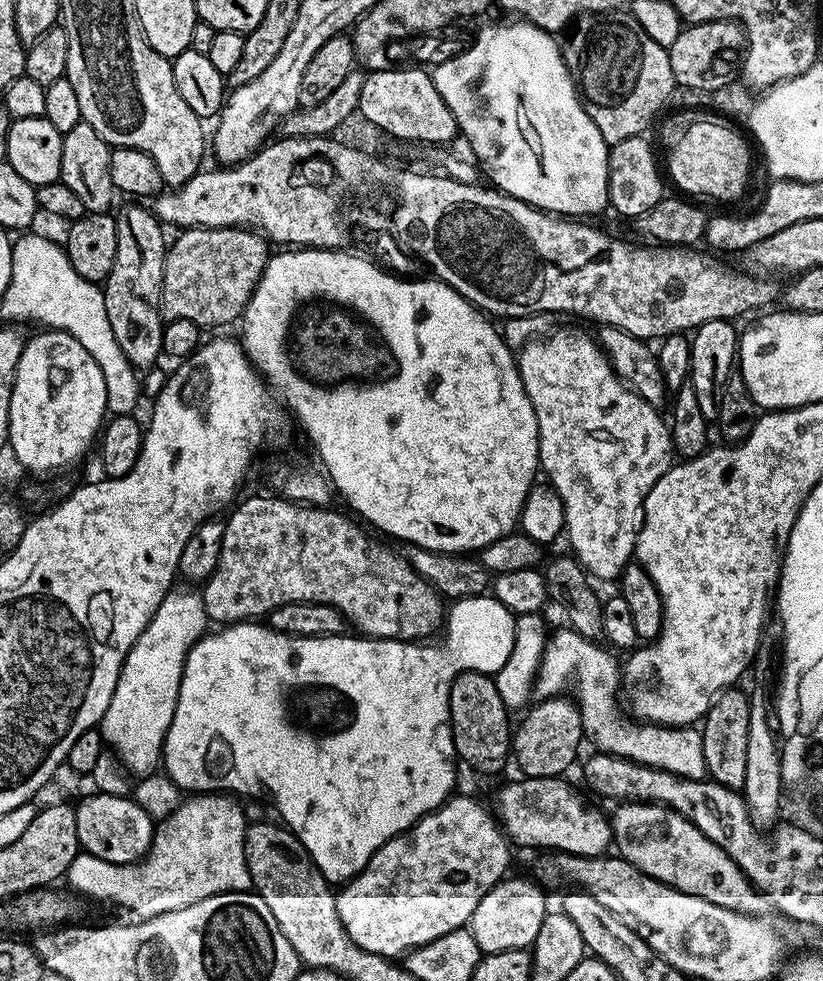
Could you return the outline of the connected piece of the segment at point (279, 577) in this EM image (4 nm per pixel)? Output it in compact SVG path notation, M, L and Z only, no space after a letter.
M275 494L267 495L252 496L244 501L241 499L227 513L217 568L202 584L202 599L209 621L216 623L217 620L217 625L227 626L267 617L278 606L290 602L318 602L334 605L345 621L356 627L353 629L359 635L373 640L420 642L431 637L428 635L445 623L446 604L436 587L423 580L410 566L408 559L391 548L391 543L377 538L351 515L348 517L340 512L331 512L331 507L314 508Z

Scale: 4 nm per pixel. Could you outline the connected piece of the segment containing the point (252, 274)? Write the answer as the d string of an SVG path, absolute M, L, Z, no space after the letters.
M185 228L164 253L164 277L160 306L168 320L190 318L201 326L232 324L243 317L246 306L262 278L270 259L270 244L259 231L246 228Z

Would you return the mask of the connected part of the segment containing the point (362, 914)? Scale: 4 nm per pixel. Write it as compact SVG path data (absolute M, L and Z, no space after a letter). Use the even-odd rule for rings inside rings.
M453 795L451 798L445 800L435 812L427 812L413 828L408 828L400 836L396 836L390 842L386 842L375 852L364 869L353 880L347 881L336 892L336 913L346 930L346 934L350 936L354 943L362 946L362 950L389 958L403 957L405 954L411 952L412 949L418 948L422 944L434 942L434 938L442 938L442 934L450 934L455 928L465 927L471 921L474 910L478 910L478 902L484 897L484 893L505 879L507 872L504 871L507 870L508 863L512 860L511 850L513 851L510 847L510 841L504 835L504 830L500 827L497 817L489 805L487 808L482 801L475 800L472 796Z

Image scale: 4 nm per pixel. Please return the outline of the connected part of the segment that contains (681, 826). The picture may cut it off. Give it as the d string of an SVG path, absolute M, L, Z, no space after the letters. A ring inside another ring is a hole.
M624 802L617 808L610 816L615 851L642 874L727 910L756 916L769 911L768 897L749 881L726 850L710 842L685 816L661 803Z

